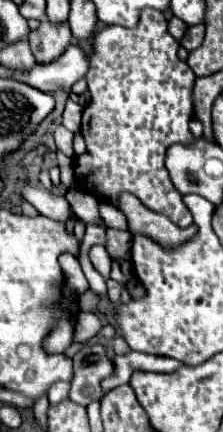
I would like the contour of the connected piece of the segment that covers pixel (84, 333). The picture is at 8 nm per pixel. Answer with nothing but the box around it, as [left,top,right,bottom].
[72,312,102,343]

